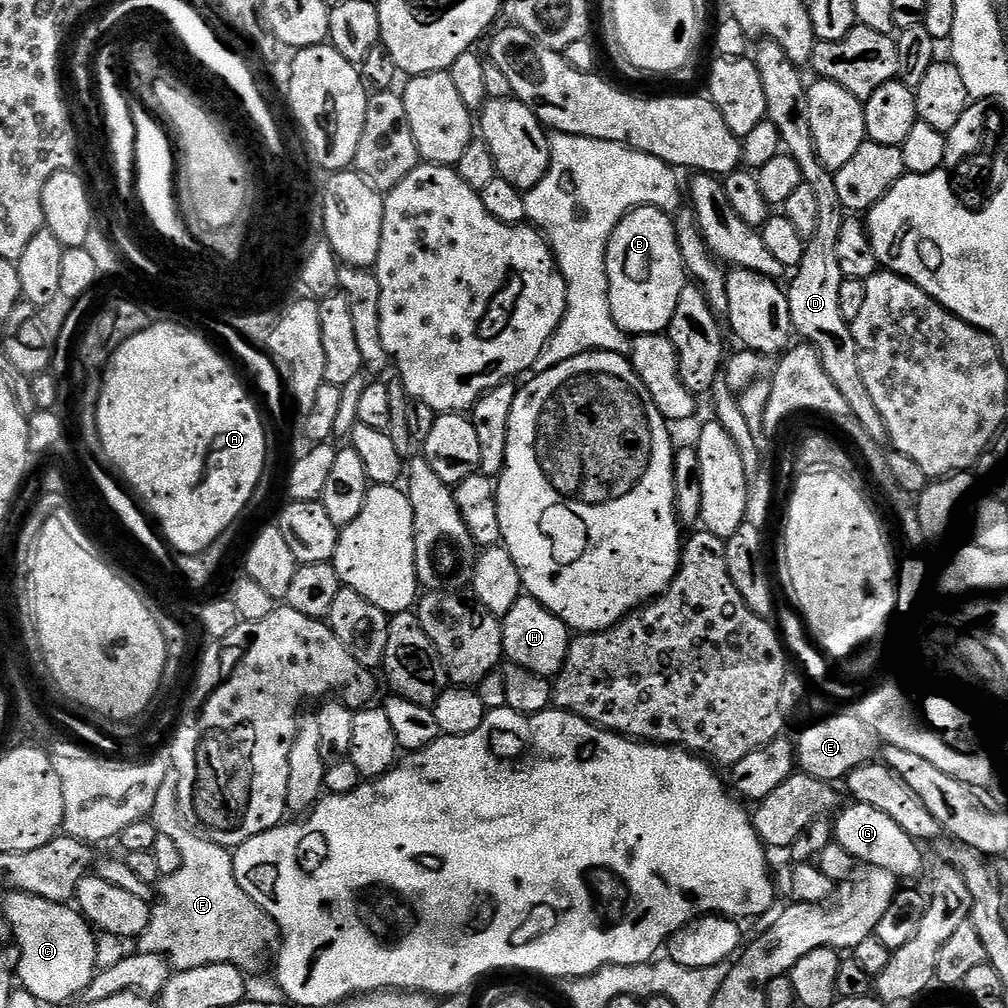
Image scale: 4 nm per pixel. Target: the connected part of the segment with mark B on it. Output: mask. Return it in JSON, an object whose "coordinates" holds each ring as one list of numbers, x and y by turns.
{"coordinates":[[633,208,618,222,618,226,608,237,608,253,604,263,608,271,608,293,610,294,610,314,623,332,632,336,663,333,674,309,678,306,678,294,682,294,686,283,686,273,682,254,678,250,676,225,673,217,660,208]]}

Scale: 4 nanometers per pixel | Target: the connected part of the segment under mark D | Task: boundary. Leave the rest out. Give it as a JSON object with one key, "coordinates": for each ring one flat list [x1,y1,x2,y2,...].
{"coordinates":[[764,38,757,44,760,45,756,48,754,59,758,66,758,74,762,77,762,87,766,94,767,119,774,122,774,126,777,127,780,135,783,151,792,156,794,162,798,162,798,170,802,170,804,183,810,186,810,190,814,190,818,201,818,226,814,226,814,234,807,237,802,262,791,273,792,285,787,285,786,288,792,327,795,335,801,341,811,344,822,358,823,368,830,374,831,381,834,382,839,393,842,394,842,398,845,398,847,405,850,406,851,417,855,420,855,423,862,425,870,438,874,439,874,442,884,446,888,444,888,431,878,408,871,401,870,394,867,393,865,382,862,381,861,371,858,369,857,342,854,340,850,325,842,318,842,309,838,306,838,289,845,280,842,274,842,266,838,262,838,234,842,230,842,222,846,219,846,213,842,202,838,198,838,189,834,186,836,178,833,169,826,167,818,158,818,150,814,146,814,134,810,134,808,84,806,79,804,80,803,74,800,73,803,71,793,62,790,54,786,54,786,50,782,50,782,46,778,46,778,42]]}

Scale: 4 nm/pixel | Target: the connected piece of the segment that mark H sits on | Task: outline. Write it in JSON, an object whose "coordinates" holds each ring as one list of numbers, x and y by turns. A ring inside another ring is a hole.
{"coordinates":[[521,595,520,600,514,602,514,606,502,617,502,627,504,656,511,663,522,666,539,676,552,678,566,662,570,629,549,608,542,607,533,596]]}

